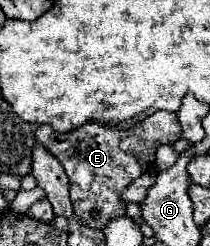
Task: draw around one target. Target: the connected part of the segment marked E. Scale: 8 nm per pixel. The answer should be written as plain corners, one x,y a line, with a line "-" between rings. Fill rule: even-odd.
162,112
152,114
132,130
100,126
98,122
88,122
80,126
80,130
72,130
72,134
56,134
50,126
36,128
36,144
44,146
64,166
70,178
70,200
74,214
84,226
104,230
110,220
124,216
126,204
120,202
122,190
152,166
158,146
162,146
164,142
174,144
176,140
180,140
168,138
168,134
162,138
158,130
160,114
-
90,210
98,210
98,218
92,218

